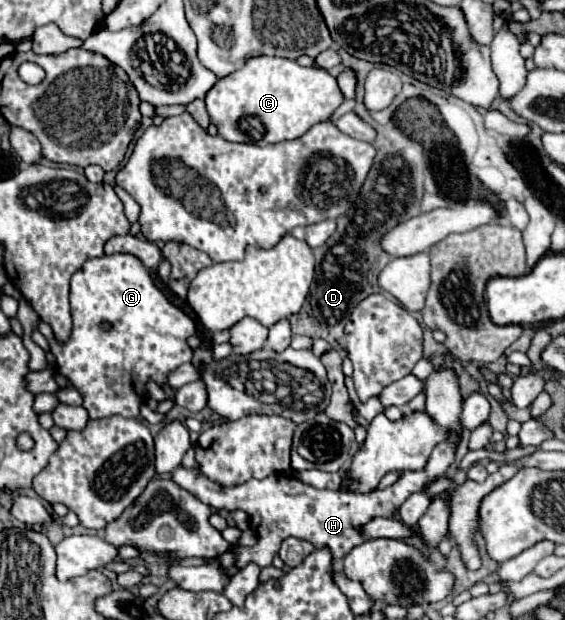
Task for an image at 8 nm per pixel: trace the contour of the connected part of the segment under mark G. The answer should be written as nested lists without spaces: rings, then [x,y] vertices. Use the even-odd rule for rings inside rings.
[[[111,254],[87,260],[71,276],[71,318],[71,338],[63,344],[57,342],[49,324],[39,324],[37,328],[49,340],[61,374],[83,394],[83,406],[89,412],[89,418],[105,418],[111,414],[141,418],[139,404],[145,402],[145,382],[155,380],[165,390],[165,374],[173,372],[183,362],[191,362],[193,352],[187,346],[187,338],[195,334],[195,322],[155,288],[149,270],[131,254]],[[103,320],[113,324],[109,332],[99,328]]]

